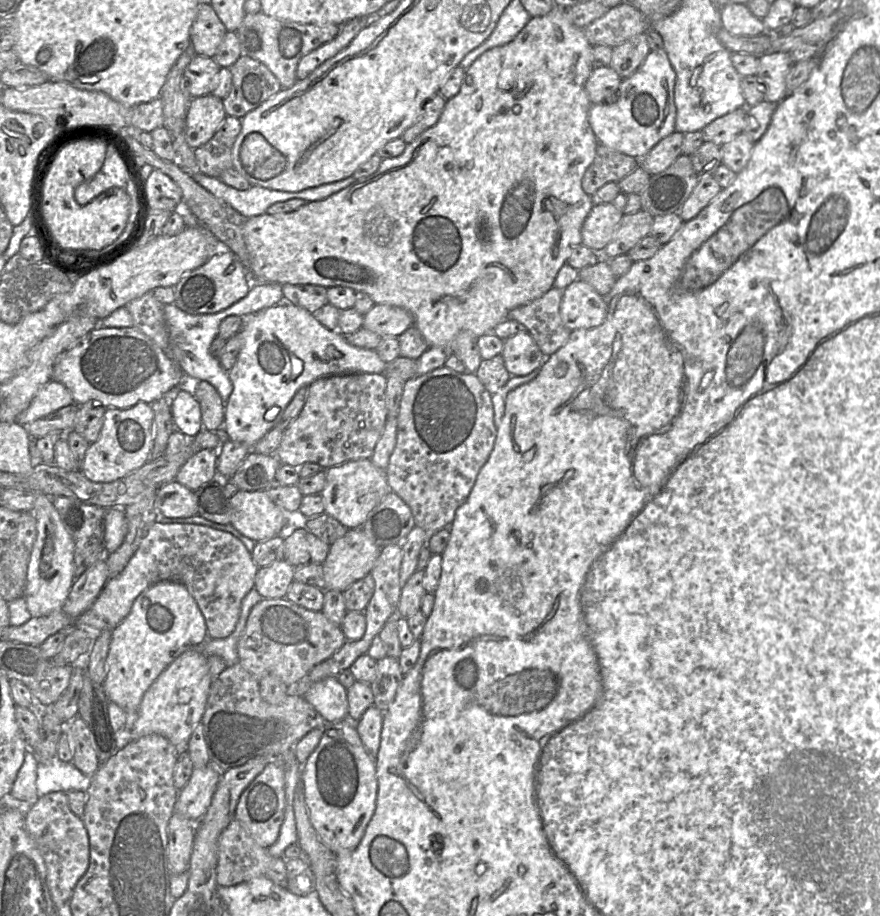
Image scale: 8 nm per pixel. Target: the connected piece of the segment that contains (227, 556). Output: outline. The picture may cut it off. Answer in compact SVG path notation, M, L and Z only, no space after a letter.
M154 523L125 569L108 580L86 612L75 619L62 609L45 616L32 617L21 626L9 625L3 629L1 640L39 646L52 634L79 626L92 626L101 631L113 630L129 615L136 598L152 585L162 581L183 584L205 618L207 638L224 639L235 630L242 601L255 587L258 570L252 553L228 532L197 524Z

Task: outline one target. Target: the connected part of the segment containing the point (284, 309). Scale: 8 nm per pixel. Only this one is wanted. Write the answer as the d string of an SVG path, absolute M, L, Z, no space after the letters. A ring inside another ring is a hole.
M280 302L274 306L243 316L244 345L238 355L234 367L228 372L233 391L225 404L223 428L228 438L234 442L244 443L251 449L281 420L284 411L296 392L302 387L308 387L317 379L342 374L383 374L386 363L377 352L372 349L363 349L351 345L344 335L326 329L306 309L288 303ZM291 355L303 362L303 371L298 377L292 377Z

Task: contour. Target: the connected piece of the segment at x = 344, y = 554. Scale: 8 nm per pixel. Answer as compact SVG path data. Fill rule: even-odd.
M349 529L346 534L336 540L322 563L326 590L344 592L354 582L364 578L371 570L381 552L370 536L362 529Z

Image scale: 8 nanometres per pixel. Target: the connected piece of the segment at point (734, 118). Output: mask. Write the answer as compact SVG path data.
M743 107L716 118L702 129L704 141L713 142L718 146L729 142L743 132L745 117L746 107Z

